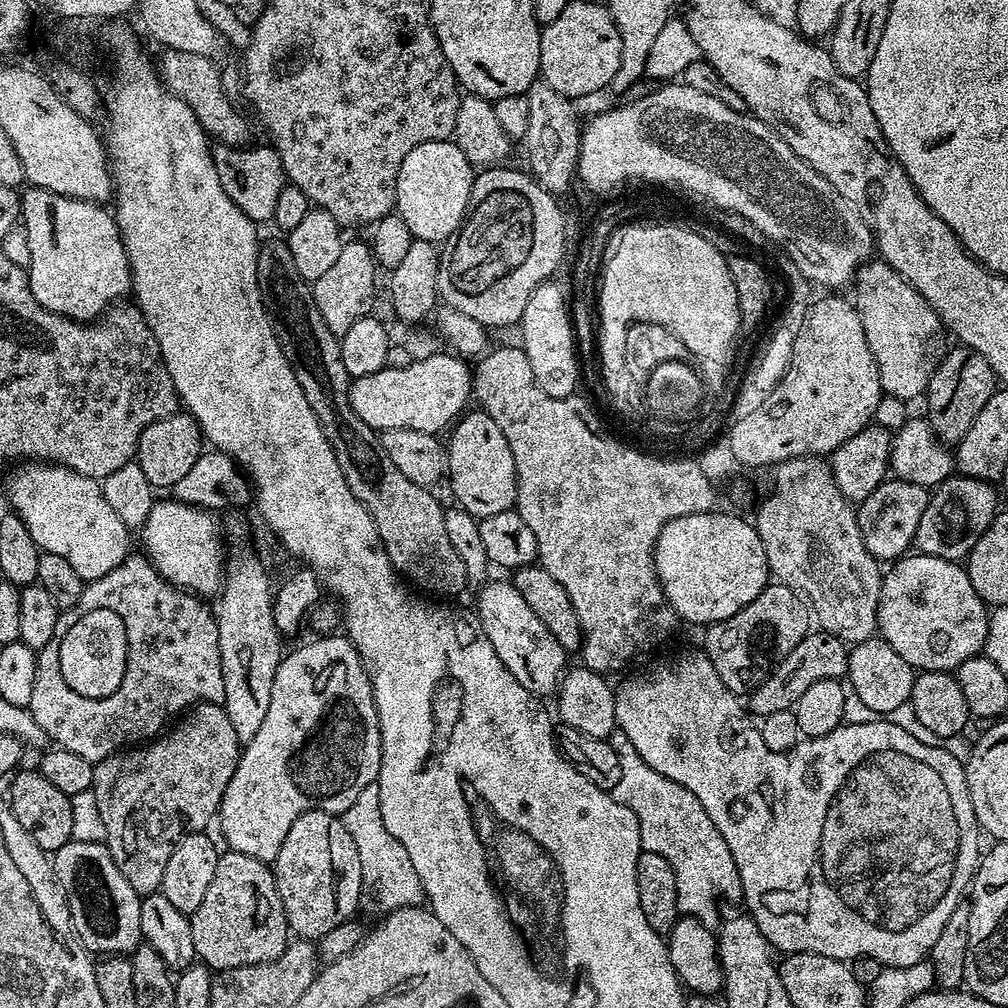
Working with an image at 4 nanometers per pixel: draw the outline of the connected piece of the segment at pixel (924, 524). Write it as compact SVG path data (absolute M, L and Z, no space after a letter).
M963 474L948 477L937 485L915 530L915 549L923 556L963 561L978 538L986 534L990 522L996 517L998 505L996 492L992 488L995 487L987 480L978 480Z

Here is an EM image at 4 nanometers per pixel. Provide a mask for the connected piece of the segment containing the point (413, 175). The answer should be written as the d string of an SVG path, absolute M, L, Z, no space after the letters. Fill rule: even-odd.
M435 140L422 142L422 146L414 146L410 154L402 162L398 170L396 183L395 211L404 219L406 226L410 226L413 237L417 240L429 240L434 245L439 245L449 240L455 232L460 231L460 224L468 212L468 199L474 179L474 169L470 162L466 162L466 154L458 150L452 140Z

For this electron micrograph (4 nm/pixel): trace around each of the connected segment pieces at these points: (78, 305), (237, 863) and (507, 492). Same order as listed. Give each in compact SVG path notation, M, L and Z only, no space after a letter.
M31 186L23 189L20 215L22 232L24 228L28 239L26 271L34 298L46 310L71 320L90 322L131 293L132 271L124 243L115 215L106 209L89 200L54 194L50 190Z
M220 852L206 898L202 898L202 906L190 914L190 919L199 963L213 970L270 962L290 943L288 919L278 894L276 876L265 861L250 858L250 854Z
M482 410L475 411L461 415L451 429L452 437L446 440L446 475L454 486L456 504L465 508L471 516L483 518L490 514L502 514L515 505L516 471L514 454L510 454L510 442L506 442L506 434L498 430L498 422L494 422L494 418L490 418Z

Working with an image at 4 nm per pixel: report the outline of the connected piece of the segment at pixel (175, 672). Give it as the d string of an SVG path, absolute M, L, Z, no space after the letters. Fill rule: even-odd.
M129 554L122 563L114 566L114 570L110 570L110 574L102 574L102 578L85 583L82 598L78 598L75 610L61 611L58 626L54 626L54 638L50 638L50 642L46 642L46 646L42 646L36 653L34 690L30 693L28 713L34 722L38 722L38 726L42 726L42 730L46 730L53 745L70 750L70 754L78 754L95 766L115 752L159 737L169 727L168 720L175 721L185 710L201 702L223 704L226 686L222 678L218 626L213 609L204 604L207 603L193 593L169 584L147 555ZM103 607L114 610L125 623L128 657L121 685L108 697L95 700L76 694L62 678L59 672L59 644L81 613L101 610Z

